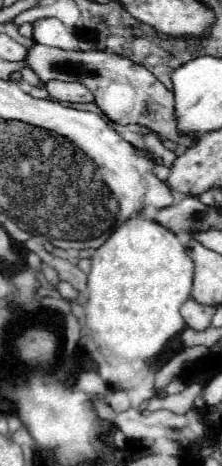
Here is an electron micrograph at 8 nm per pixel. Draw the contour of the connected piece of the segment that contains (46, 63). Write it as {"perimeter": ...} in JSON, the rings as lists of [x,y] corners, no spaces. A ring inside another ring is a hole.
{"perimeter":[[[35,43],[31,49],[27,49],[25,65],[33,69],[43,83],[49,79],[83,83],[95,95],[97,107],[115,123],[145,125],[147,129],[183,147],[193,147],[197,143],[197,137],[193,133],[183,133],[177,127],[173,93],[165,89],[165,85],[157,81],[151,71],[127,57],[109,51],[65,51]]]}

